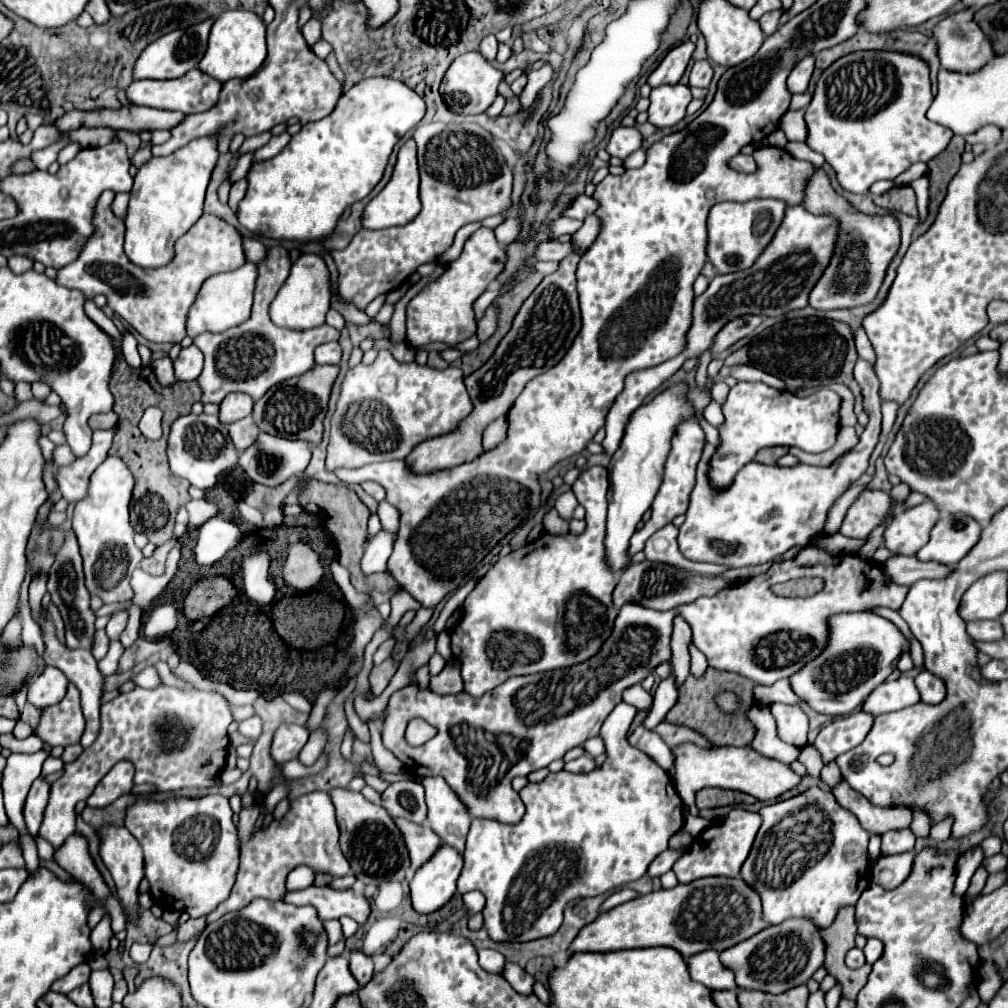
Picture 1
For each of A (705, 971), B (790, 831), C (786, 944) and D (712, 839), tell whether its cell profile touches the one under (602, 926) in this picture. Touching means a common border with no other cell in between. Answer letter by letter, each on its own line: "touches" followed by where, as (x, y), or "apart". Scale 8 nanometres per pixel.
A: touches (703, 951)
B: touches (759, 896)
C: touches (746, 940)
D: touches (709, 877)

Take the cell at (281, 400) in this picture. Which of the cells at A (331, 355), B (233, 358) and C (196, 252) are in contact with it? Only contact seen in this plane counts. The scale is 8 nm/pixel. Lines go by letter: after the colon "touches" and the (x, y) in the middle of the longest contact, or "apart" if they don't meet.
A: touches (326, 364)
B: touches (284, 380)
C: apart

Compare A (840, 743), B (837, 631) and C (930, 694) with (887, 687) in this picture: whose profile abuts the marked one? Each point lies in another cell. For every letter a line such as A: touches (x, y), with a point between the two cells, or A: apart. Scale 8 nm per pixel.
A: touches (867, 711)
B: touches (871, 692)
C: touches (917, 690)

